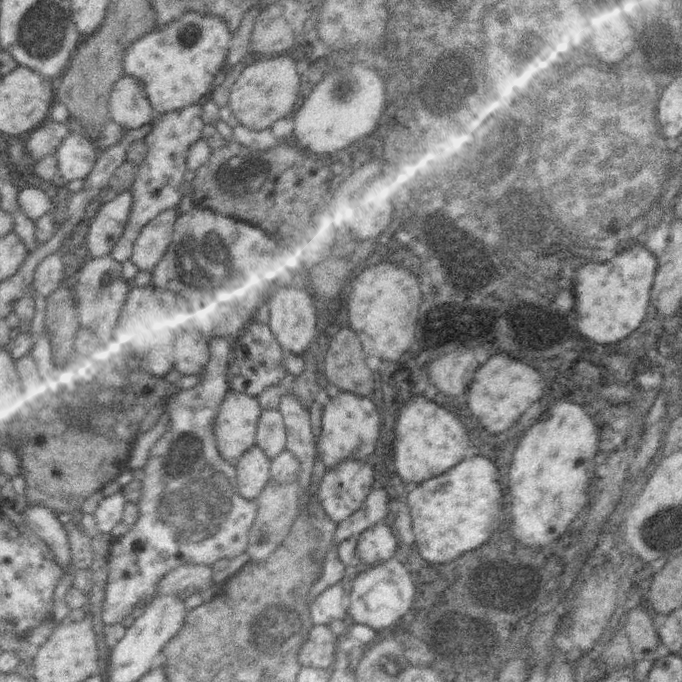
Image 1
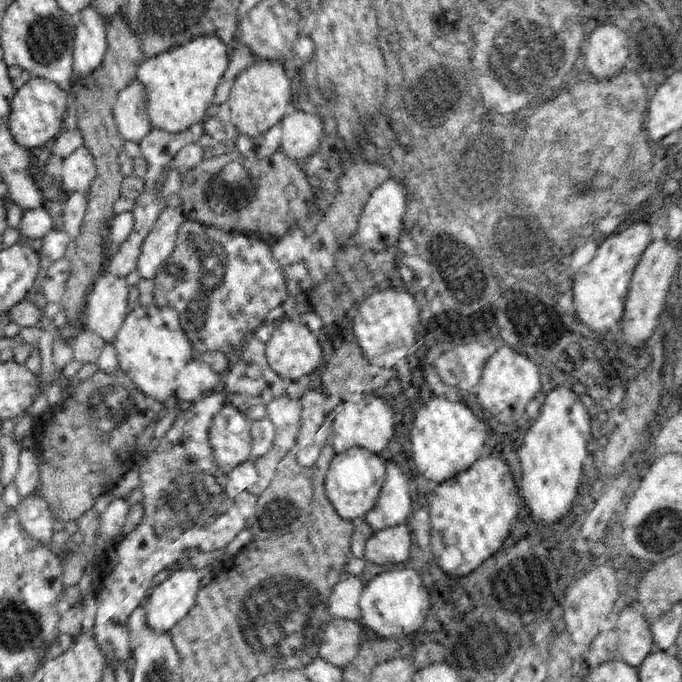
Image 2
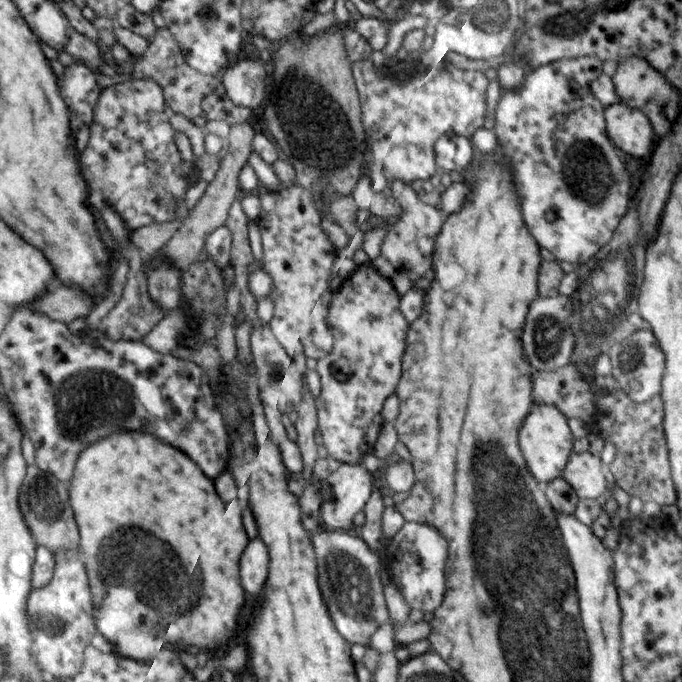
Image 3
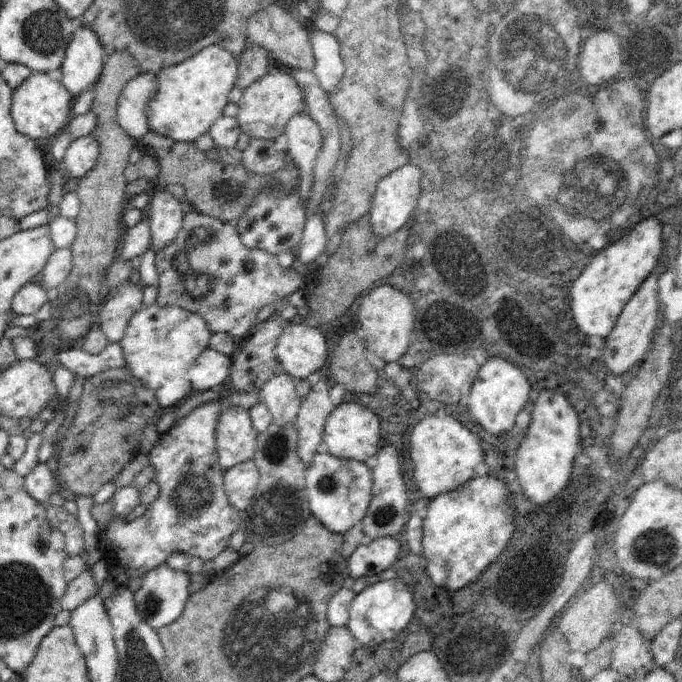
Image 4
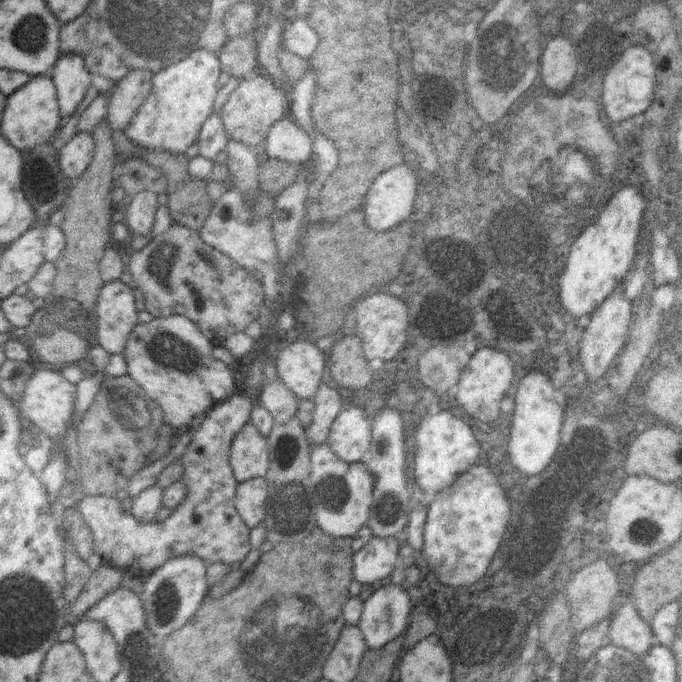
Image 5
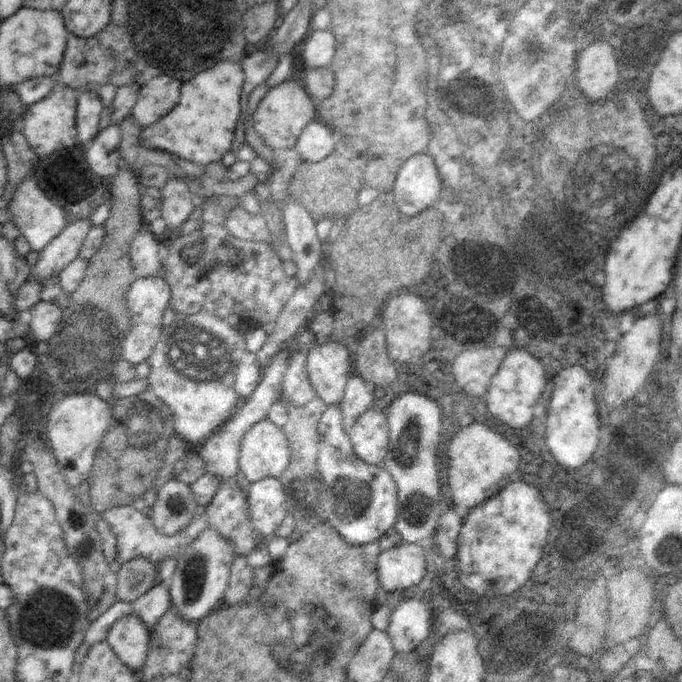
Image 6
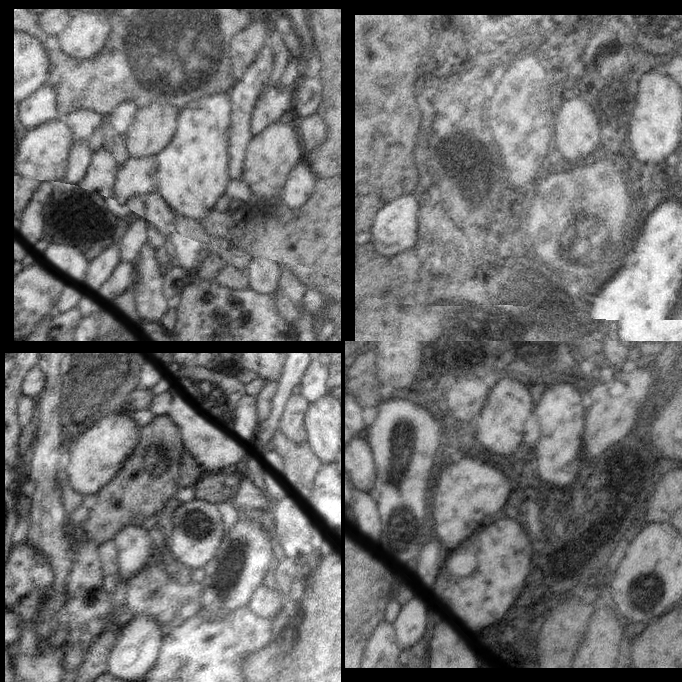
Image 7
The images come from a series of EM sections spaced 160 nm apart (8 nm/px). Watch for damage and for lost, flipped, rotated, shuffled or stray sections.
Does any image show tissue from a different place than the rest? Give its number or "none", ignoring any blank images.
3

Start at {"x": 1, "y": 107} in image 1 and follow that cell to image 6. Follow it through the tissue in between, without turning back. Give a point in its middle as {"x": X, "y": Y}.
{"x": 50, "y": 127}

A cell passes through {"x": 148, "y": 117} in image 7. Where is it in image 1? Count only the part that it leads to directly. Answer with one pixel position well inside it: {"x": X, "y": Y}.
{"x": 129, "y": 105}

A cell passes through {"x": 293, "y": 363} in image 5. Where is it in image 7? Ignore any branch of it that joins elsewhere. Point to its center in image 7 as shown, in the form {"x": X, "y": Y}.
{"x": 324, "y": 423}

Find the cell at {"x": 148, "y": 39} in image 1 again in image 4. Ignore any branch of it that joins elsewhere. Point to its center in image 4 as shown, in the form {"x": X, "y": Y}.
{"x": 191, "y": 97}

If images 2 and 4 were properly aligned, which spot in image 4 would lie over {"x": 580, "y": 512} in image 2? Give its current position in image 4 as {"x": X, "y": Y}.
{"x": 575, "y": 523}

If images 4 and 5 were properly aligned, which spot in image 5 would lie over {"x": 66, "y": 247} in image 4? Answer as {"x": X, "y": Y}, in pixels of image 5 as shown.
{"x": 50, "y": 261}

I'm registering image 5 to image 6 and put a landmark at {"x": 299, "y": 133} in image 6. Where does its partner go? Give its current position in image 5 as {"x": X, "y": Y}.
{"x": 268, "y": 132}

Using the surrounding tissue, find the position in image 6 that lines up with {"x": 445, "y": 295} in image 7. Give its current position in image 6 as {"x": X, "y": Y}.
{"x": 471, "y": 247}

